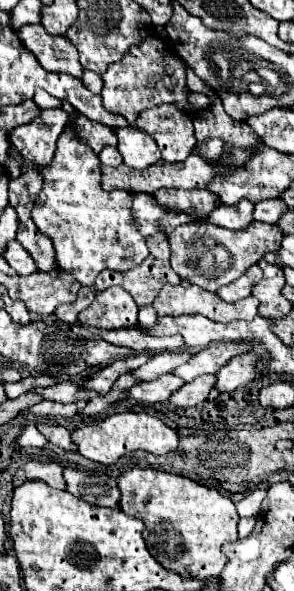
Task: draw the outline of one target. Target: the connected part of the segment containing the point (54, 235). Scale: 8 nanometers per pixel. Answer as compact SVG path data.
M75 111L69 117L69 125L57 139L55 157L49 165L41 169L43 177L43 189L39 191L33 207L33 221L41 233L45 233L57 251L57 265L71 273L81 285L93 285L95 277L103 269L113 271L127 271L137 267L147 255L149 249L145 245L145 239L141 237L139 229L135 229L135 221L131 221L131 193L124 190L105 191L101 187L101 161L99 155L89 145L83 145L79 141L77 129L75 129L75 117L79 117Z

